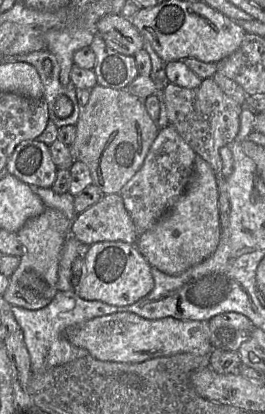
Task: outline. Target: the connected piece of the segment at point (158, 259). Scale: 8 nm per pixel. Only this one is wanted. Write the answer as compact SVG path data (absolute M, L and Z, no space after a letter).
M197 155L193 175L185 192L153 226L139 236L136 246L151 267L175 276L210 257L220 238L217 179L210 164Z

